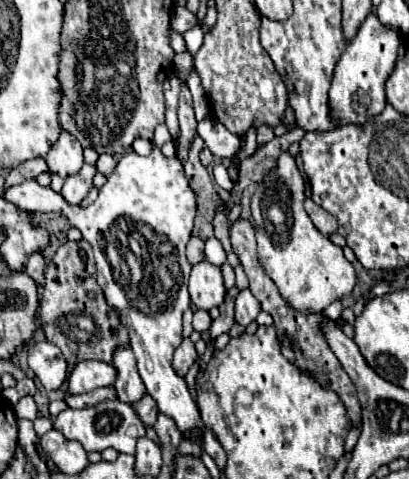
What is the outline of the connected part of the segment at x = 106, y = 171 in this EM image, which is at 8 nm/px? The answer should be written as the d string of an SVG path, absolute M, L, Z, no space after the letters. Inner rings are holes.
M102 153L98 157L98 171L102 173L102 175L110 175L112 171L114 171L114 167L117 165L117 158L113 155L106 155L106 153Z

